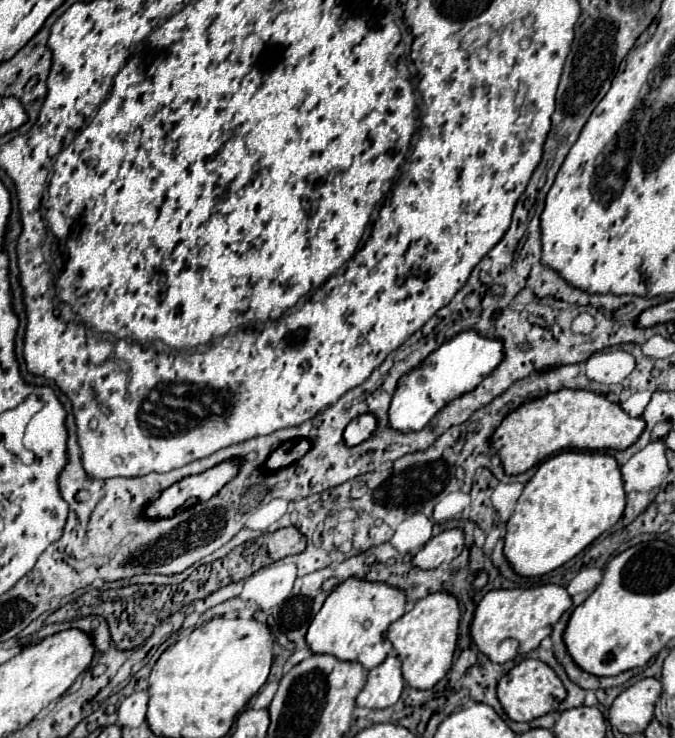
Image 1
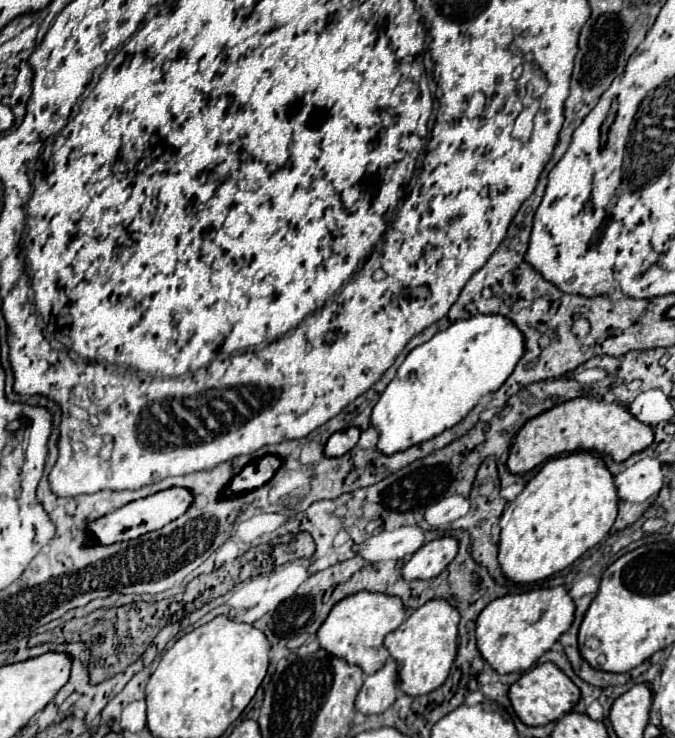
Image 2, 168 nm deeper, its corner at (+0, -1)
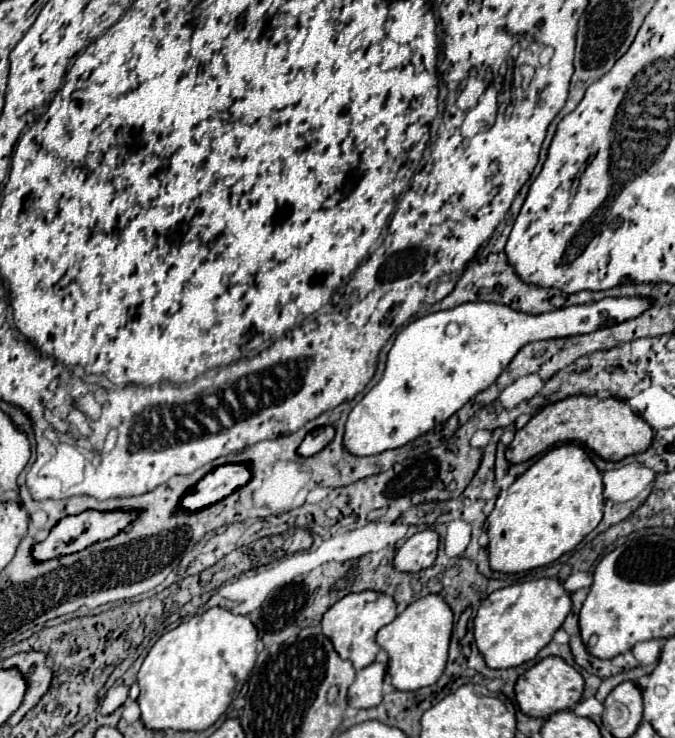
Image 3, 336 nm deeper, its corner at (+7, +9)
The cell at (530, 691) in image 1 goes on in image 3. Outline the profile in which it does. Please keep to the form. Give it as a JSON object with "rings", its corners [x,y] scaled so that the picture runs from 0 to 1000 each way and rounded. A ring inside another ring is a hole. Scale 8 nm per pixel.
{"rings":[[[815,889],[800,894],[794,902],[779,908],[764,924],[764,949],[770,962],[779,970],[803,970],[812,973],[815,967],[824,967],[830,962],[847,962],[853,951],[859,951],[865,938],[865,919],[856,908],[850,908],[844,900],[830,894],[827,889]]]}

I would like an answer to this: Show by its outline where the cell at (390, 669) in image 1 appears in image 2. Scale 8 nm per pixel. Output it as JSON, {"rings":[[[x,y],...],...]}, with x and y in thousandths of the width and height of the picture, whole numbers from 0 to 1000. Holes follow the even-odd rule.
{"rings":[[[576,892],[561,911],[541,919],[526,949],[526,959],[538,967],[570,965],[588,946],[588,919],[588,897]]]}

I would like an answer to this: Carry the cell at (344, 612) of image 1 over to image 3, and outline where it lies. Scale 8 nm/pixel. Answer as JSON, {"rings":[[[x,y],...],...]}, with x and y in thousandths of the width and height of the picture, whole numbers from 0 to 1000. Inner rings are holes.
{"rings":[[[551,799],[516,805],[480,832],[477,856],[492,867],[504,892],[519,894],[527,908],[536,908],[536,905],[542,905],[545,900],[554,897],[554,892],[563,881],[560,873],[557,873],[557,856],[566,848],[578,846],[587,837],[587,832],[590,832],[587,816],[575,805],[563,805],[563,802],[551,802]]]}

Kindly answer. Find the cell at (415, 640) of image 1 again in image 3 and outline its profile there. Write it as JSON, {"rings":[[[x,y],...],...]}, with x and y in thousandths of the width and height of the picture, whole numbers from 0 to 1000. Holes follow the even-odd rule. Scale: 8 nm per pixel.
{"rings":[[[634,805],[610,816],[596,832],[590,832],[575,848],[560,856],[560,875],[575,886],[575,913],[578,927],[593,938],[613,938],[628,930],[646,927],[655,916],[661,894],[664,894],[664,875],[670,859],[670,827],[649,805]]]}

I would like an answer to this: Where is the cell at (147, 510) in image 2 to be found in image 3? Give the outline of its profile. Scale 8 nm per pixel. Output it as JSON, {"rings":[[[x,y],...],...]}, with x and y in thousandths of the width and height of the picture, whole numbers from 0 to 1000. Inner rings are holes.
{"rings":[[[130,691],[121,694],[116,699],[98,699],[95,705],[89,705],[71,724],[68,732],[56,734],[47,740],[47,753],[53,753],[53,759],[74,759],[83,753],[98,753],[98,751],[110,751],[124,745],[127,740],[148,734],[148,732],[160,732],[166,726],[172,726],[175,721],[181,721],[187,715],[190,707],[196,707],[201,702],[199,694],[142,694],[142,691]]]}

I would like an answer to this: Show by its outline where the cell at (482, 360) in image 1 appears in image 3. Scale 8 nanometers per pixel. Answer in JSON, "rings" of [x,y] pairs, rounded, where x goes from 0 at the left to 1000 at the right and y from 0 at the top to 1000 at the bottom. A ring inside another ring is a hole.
{"rings":[[[895,404],[880,412],[865,415],[841,415],[830,420],[818,420],[809,425],[779,425],[764,423],[747,412],[726,412],[726,409],[690,409],[670,420],[652,420],[646,425],[634,425],[628,431],[619,431],[607,436],[584,461],[575,485],[572,499],[566,507],[566,515],[548,526],[548,531],[521,553],[516,569],[513,569],[513,585],[510,585],[510,607],[521,612],[524,618],[551,618],[566,615],[572,610],[593,607],[619,591],[631,588],[649,575],[658,575],[676,556],[681,556],[690,545],[696,545],[708,531],[720,528],[726,520],[735,518],[735,512],[747,504],[747,499],[756,493],[759,482],[782,466],[794,461],[815,461],[815,458],[836,458],[836,455],[859,455],[874,453],[889,444],[901,444],[907,439],[919,439],[924,434],[936,434],[948,428],[948,423],[960,420],[966,415],[966,407],[960,404]]]}

